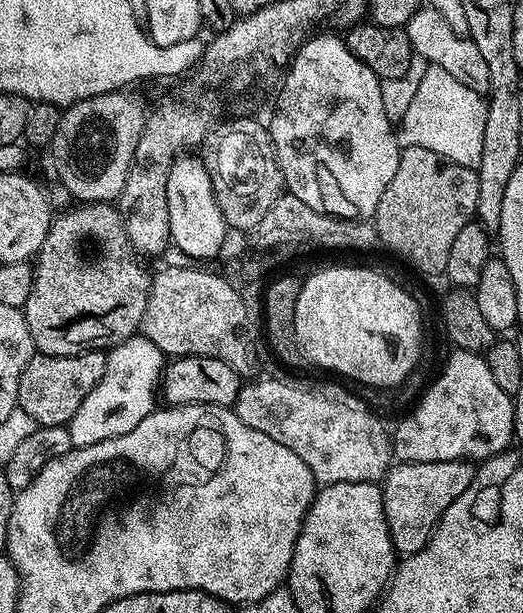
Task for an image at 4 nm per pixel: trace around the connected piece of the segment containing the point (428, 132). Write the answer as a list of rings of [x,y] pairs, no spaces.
[[[428,65],[404,118],[397,123],[400,147],[429,148],[429,152],[440,154],[458,166],[478,167],[486,115],[484,95],[473,92],[473,88],[465,88],[465,84],[445,72],[445,68]]]

